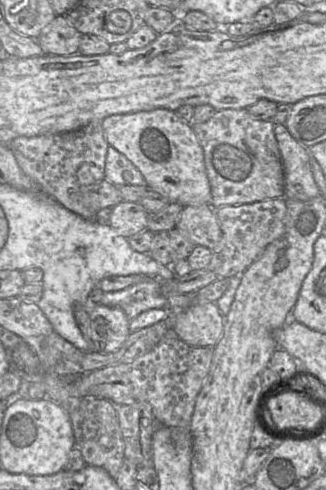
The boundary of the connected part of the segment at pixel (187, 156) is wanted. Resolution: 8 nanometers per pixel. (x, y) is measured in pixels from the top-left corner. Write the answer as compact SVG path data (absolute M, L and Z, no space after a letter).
M160 108L117 114L106 117L101 123L109 146L133 163L149 189L165 196L170 203L184 207L210 204L211 186L203 149L191 124L181 119L177 112Z

